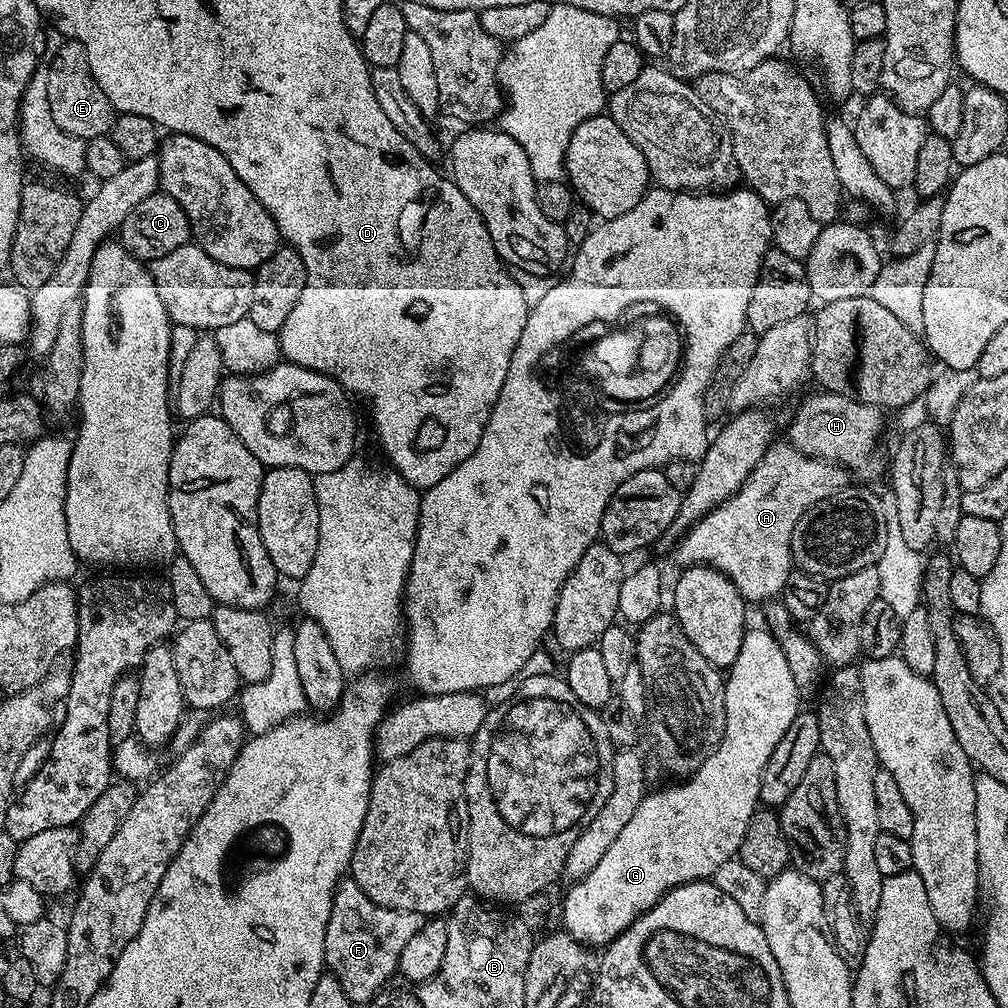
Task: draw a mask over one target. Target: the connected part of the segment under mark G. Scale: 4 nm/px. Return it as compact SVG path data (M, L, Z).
M749 627L742 638L742 650L731 668L727 669L724 682L726 698L726 726L719 749L712 758L691 776L672 782L669 788L649 791L634 810L632 822L618 833L610 850L581 880L575 881L565 894L568 905L564 908L563 931L578 942L589 946L607 946L618 934L628 929L646 910L650 910L672 888L689 884L695 880L709 879L722 862L733 859L746 838L746 826L760 804L762 770L774 754L774 746L782 742L790 722L801 711L802 699L796 692L789 663L771 633L763 627Z

